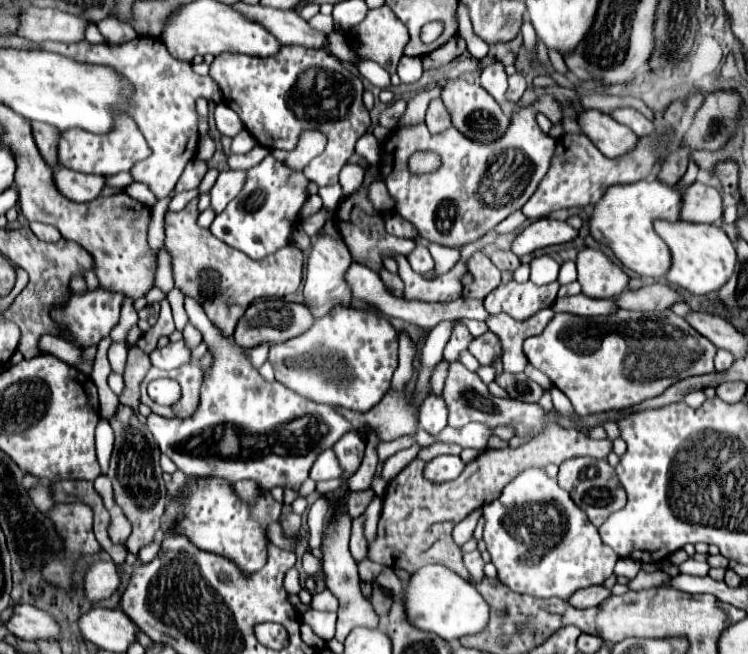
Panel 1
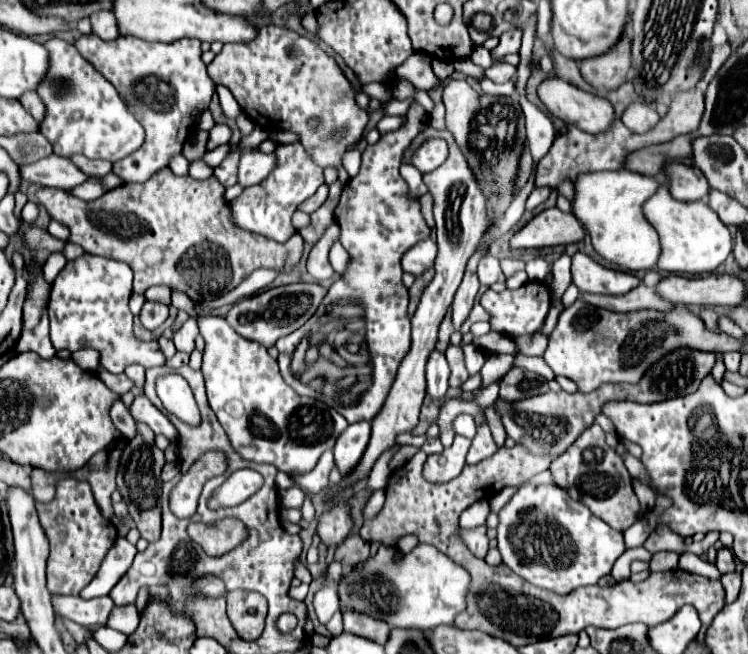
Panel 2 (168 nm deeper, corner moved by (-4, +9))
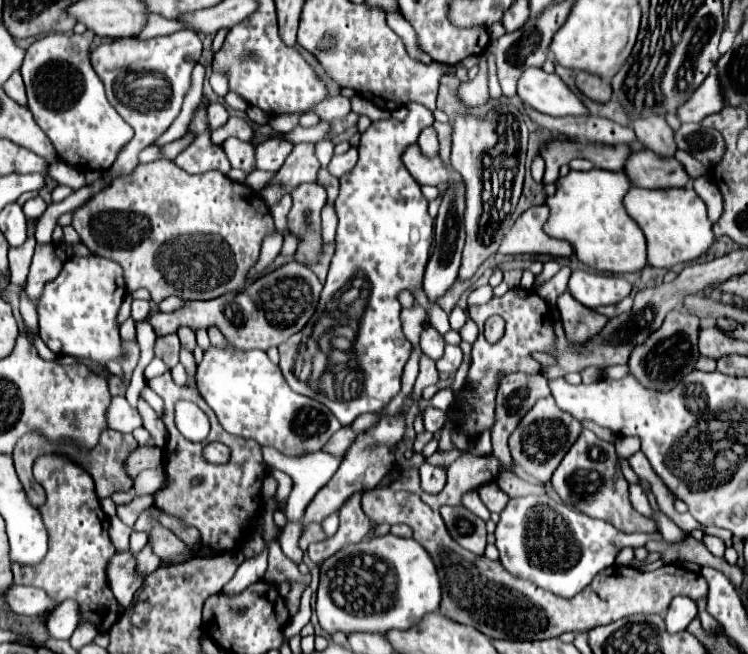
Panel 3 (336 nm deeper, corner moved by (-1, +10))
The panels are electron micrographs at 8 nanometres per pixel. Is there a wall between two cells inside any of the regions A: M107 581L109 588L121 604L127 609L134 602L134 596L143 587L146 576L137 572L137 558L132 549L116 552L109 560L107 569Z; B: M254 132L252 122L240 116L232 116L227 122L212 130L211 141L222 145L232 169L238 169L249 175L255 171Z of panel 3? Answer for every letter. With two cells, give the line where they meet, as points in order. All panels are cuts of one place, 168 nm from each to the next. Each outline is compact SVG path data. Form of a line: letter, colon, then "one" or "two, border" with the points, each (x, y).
A: one
B: two, border (251, 142), (231, 136), (222, 145)

